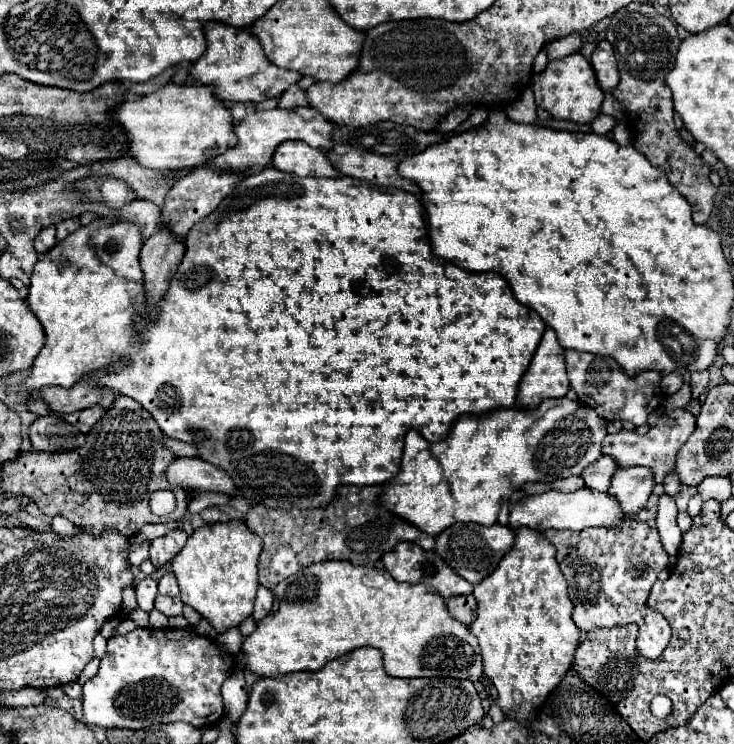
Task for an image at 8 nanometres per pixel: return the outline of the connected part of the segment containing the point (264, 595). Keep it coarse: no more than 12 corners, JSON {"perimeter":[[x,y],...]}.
{"perimeter":[[259,586],[253,610],[255,622],[265,618],[273,606],[271,590]]}

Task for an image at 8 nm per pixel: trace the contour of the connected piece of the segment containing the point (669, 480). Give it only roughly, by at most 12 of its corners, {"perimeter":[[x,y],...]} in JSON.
{"perimeter":[[675,472],[667,474],[663,480],[665,494],[677,496],[681,490],[679,476]]}

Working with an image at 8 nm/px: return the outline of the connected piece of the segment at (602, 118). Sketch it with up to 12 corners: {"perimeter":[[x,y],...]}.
{"perimeter":[[599,114],[591,122],[591,130],[607,134],[615,126],[613,116]]}

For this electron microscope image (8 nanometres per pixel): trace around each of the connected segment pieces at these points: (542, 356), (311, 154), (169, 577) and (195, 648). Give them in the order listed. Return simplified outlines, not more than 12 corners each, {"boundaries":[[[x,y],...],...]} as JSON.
{"boundaries":[[[547,328],[521,378],[517,406],[567,394],[555,330]],[[299,140],[277,146],[271,162],[295,176],[337,178],[325,152]],[[173,574],[159,578],[159,594],[179,596]],[[191,630],[107,640],[83,720],[223,718],[235,658]]]}

